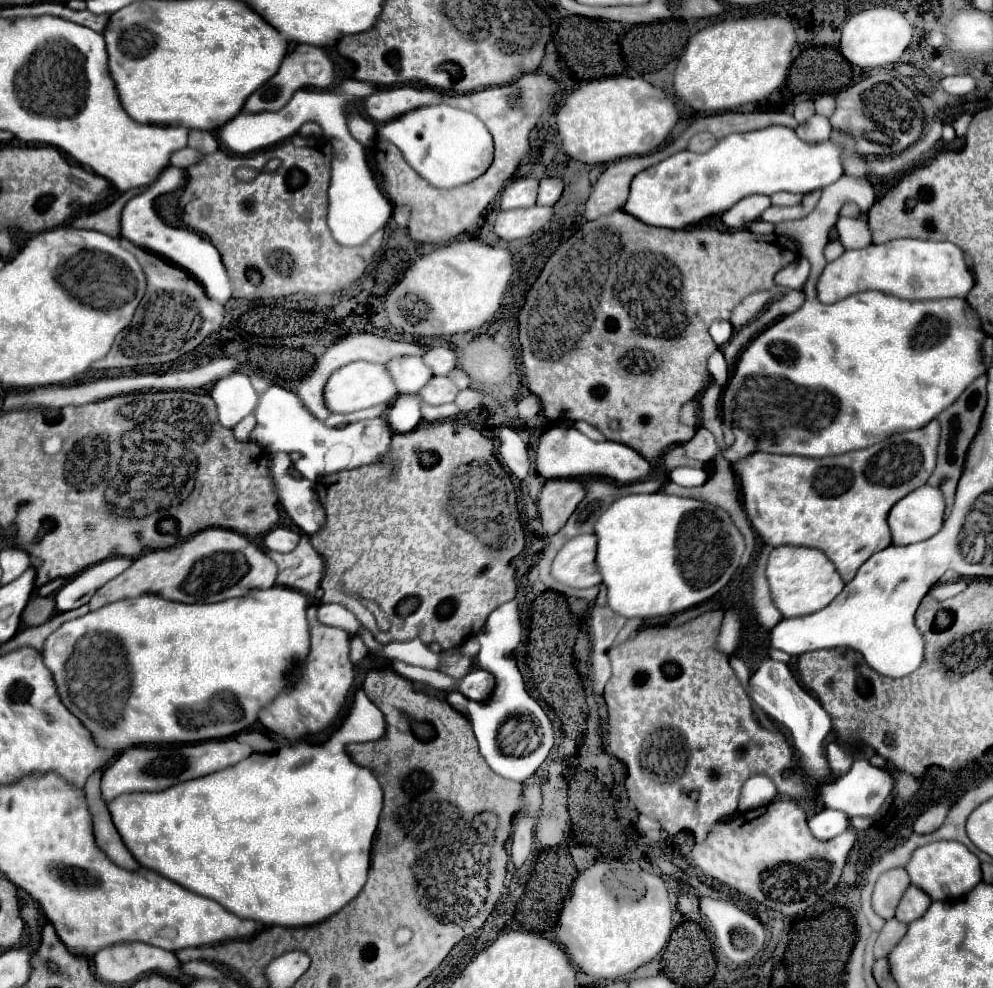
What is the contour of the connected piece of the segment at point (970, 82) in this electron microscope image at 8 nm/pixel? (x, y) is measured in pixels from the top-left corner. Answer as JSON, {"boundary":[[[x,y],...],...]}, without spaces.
{"boundary":[[[958,74],[958,76],[942,78],[940,84],[948,94],[956,94],[956,96],[964,96],[964,94],[970,94],[976,90],[976,80],[970,74]]]}

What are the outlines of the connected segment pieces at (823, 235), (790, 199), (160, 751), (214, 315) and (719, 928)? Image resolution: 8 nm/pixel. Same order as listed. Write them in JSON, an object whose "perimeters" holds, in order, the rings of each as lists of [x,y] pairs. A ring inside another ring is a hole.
{"perimeters":[[[[844,174],[838,182],[834,182],[832,186],[828,186],[828,188],[822,190],[822,198],[820,198],[820,202],[818,202],[818,206],[814,208],[812,214],[808,214],[808,216],[802,218],[802,220],[778,222],[778,224],[774,224],[774,232],[780,234],[780,236],[790,238],[790,240],[798,246],[800,254],[802,254],[804,258],[808,258],[810,270],[822,270],[822,266],[826,266],[826,260],[824,260],[824,256],[822,256],[822,250],[824,250],[824,246],[830,242],[828,232],[830,232],[830,228],[836,224],[838,212],[840,212],[840,208],[842,208],[844,202],[856,202],[862,212],[868,212],[870,206],[876,202],[876,196],[874,196],[874,192],[872,192],[872,184],[866,182],[866,180],[850,178],[850,176]]],[[[778,192],[778,194],[772,194],[772,204],[778,204],[778,206],[794,206],[802,200],[802,194],[792,194],[792,192]]],[[[212,740],[200,744],[176,744],[170,748],[128,748],[124,750],[102,774],[102,798],[110,802],[112,798],[126,792],[156,792],[166,790],[168,786],[176,786],[180,782],[196,780],[208,776],[216,770],[224,770],[228,766],[238,764],[248,758],[252,748],[248,744],[240,744],[236,740]]],[[[120,240],[126,250],[136,254],[140,266],[148,278],[148,290],[142,298],[132,322],[124,328],[108,352],[106,358],[94,362],[92,368],[108,370],[108,368],[126,368],[126,366],[140,366],[140,364],[164,364],[180,358],[182,354],[194,350],[198,344],[204,342],[208,334],[212,334],[224,318],[224,306],[206,296],[204,288],[182,268],[166,262],[164,258],[134,246],[128,240]]],[[[702,898],[700,900],[700,910],[710,920],[710,924],[714,928],[714,934],[716,934],[716,940],[720,938],[720,944],[718,946],[720,946],[722,954],[734,966],[750,966],[752,960],[764,952],[764,948],[766,948],[766,930],[764,930],[764,926],[756,918],[752,918],[744,910],[736,908],[730,902],[712,900],[712,898]]]]}

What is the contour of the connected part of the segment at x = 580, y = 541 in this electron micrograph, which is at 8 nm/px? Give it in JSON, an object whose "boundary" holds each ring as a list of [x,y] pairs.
{"boundary":[[[584,534],[568,540],[552,564],[552,576],[570,588],[590,588],[602,582],[596,568],[596,546],[594,534]]]}

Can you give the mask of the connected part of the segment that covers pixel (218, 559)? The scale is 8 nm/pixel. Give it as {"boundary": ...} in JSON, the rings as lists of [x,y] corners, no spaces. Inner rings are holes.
{"boundary":[[[206,528],[186,542],[166,550],[148,552],[134,560],[132,568],[104,584],[88,602],[90,610],[106,604],[138,598],[142,594],[156,594],[176,602],[220,602],[248,594],[252,588],[270,588],[276,580],[276,564],[246,536],[226,528]]]}

